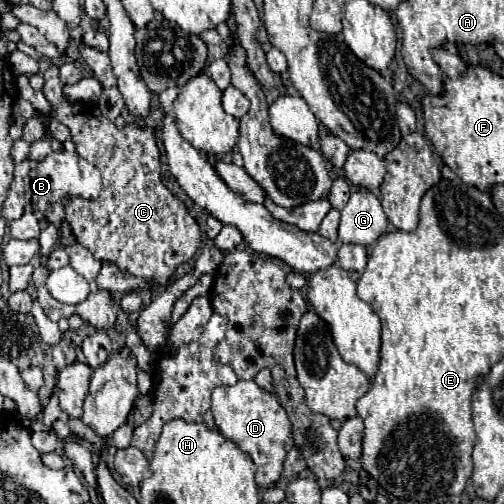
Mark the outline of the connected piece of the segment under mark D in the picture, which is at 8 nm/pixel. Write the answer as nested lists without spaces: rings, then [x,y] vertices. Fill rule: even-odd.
[[[238,381],[232,387],[216,387],[212,391],[212,415],[220,433],[238,443],[256,465],[256,483],[264,489],[276,485],[282,477],[286,453],[292,449],[292,423],[278,399],[258,387],[254,381]]]

